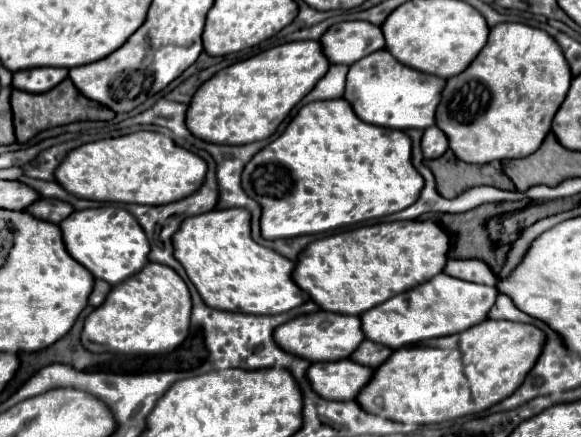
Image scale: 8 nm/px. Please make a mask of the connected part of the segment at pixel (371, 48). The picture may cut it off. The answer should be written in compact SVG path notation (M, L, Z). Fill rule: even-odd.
M344 21L332 25L320 37L322 51L330 63L352 65L364 55L370 55L384 47L380 27L368 21Z

